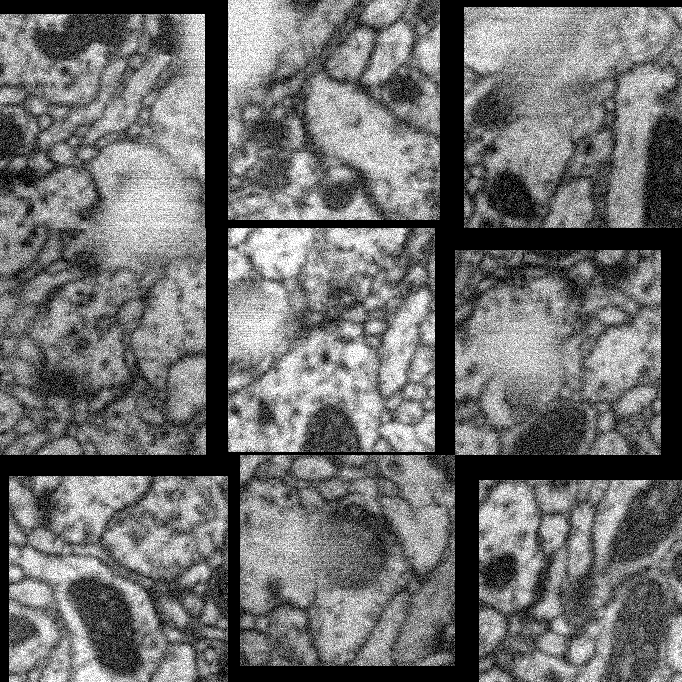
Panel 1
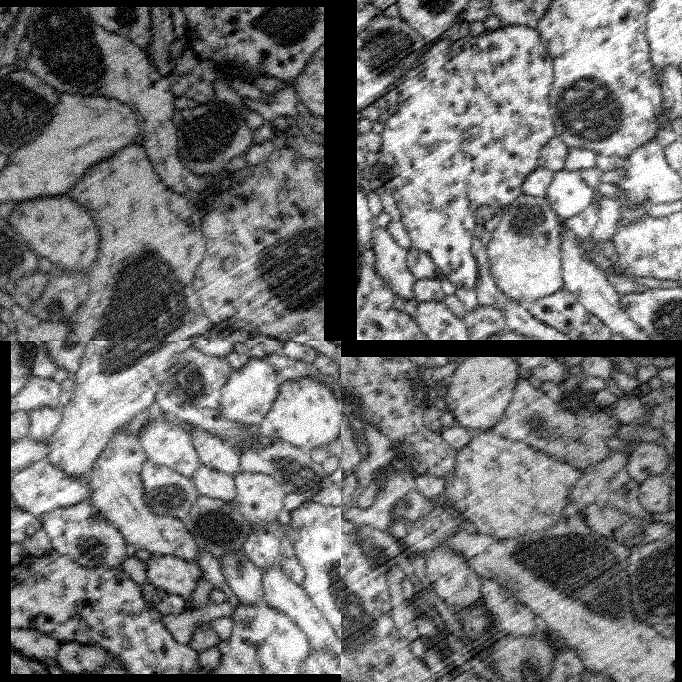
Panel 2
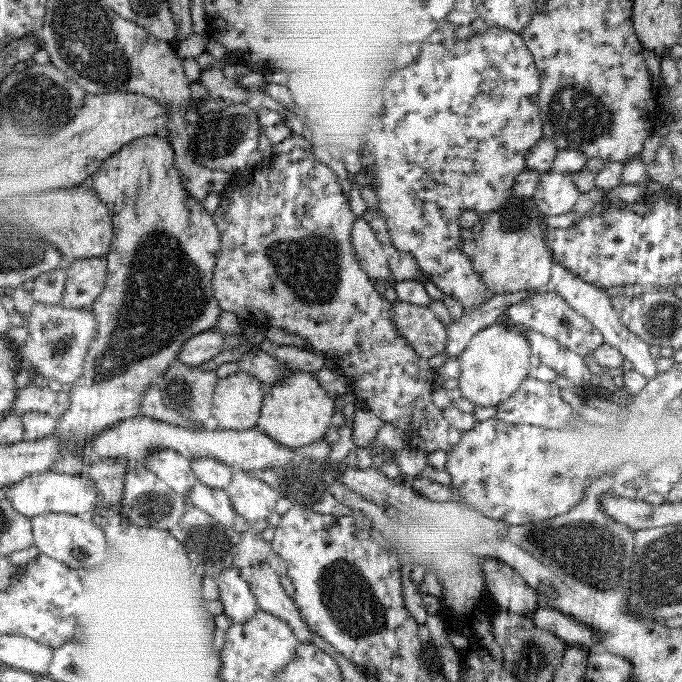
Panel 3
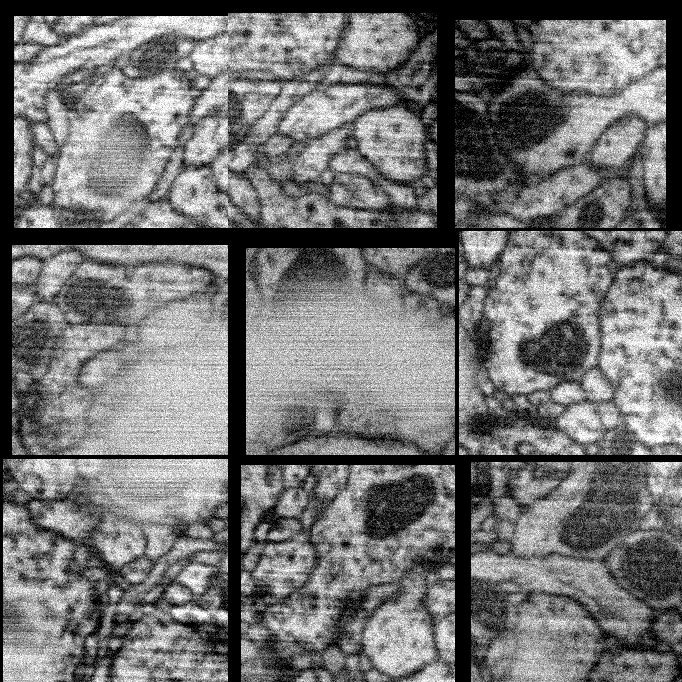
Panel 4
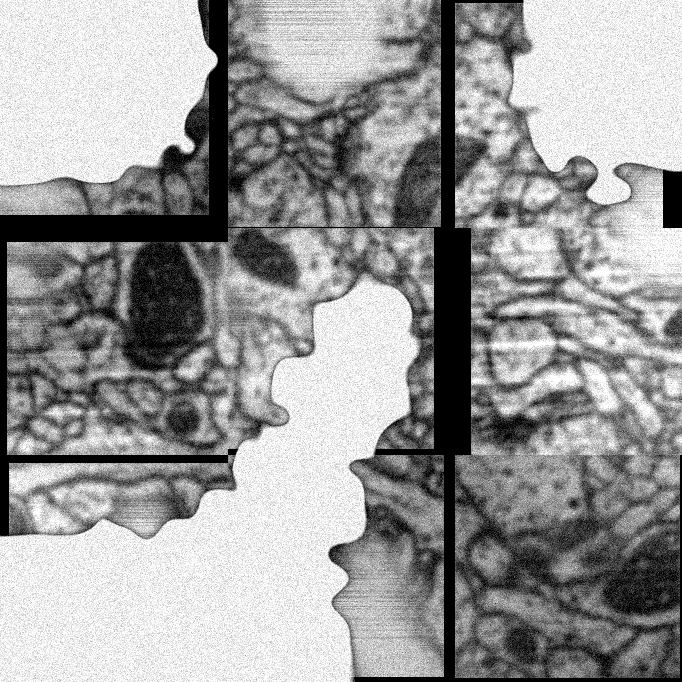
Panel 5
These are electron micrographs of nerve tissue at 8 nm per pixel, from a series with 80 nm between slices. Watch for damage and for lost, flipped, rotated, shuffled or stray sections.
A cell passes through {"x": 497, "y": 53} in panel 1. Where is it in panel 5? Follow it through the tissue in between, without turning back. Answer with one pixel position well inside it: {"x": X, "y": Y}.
{"x": 519, "y": 349}

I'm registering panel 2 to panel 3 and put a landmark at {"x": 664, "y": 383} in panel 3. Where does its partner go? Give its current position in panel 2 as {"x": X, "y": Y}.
{"x": 657, "y": 399}

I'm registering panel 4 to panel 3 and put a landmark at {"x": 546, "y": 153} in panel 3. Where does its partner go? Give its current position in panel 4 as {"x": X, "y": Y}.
{"x": 594, "y": 384}

